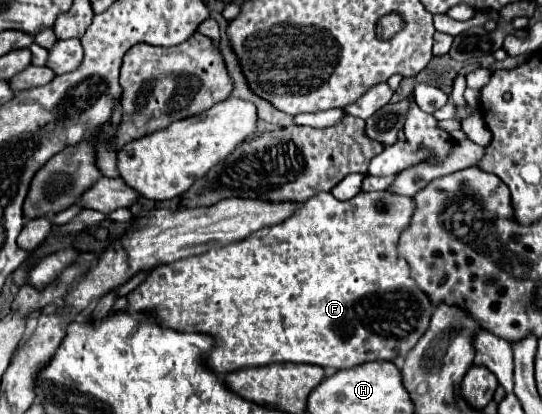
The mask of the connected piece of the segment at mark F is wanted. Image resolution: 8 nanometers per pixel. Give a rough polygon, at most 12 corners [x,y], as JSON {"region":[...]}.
{"region":[[323,192],[157,266],[129,314],[203,362],[403,360],[435,306],[409,196]]}

